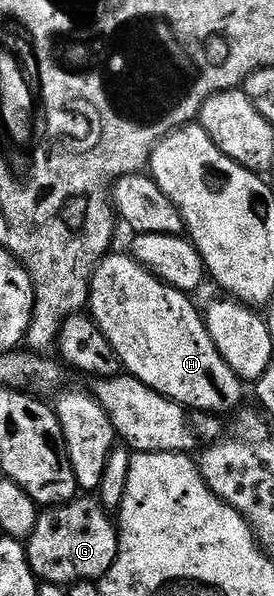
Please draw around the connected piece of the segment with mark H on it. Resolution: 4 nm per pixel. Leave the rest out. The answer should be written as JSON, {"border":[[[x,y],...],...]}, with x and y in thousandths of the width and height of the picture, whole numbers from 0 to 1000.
{"border":[[[391,426],[343,451],[343,461],[328,468],[321,522],[409,586],[423,586],[449,617],[569,659],[642,673],[697,691],[810,693],[796,690],[847,688],[883,669],[887,638],[839,617],[832,606],[803,599],[803,586],[788,586],[752,550],[741,523],[719,522],[693,503],[704,500],[682,490],[646,488],[599,470],[551,461],[536,448],[518,448],[489,436],[485,428],[416,426]]]}

